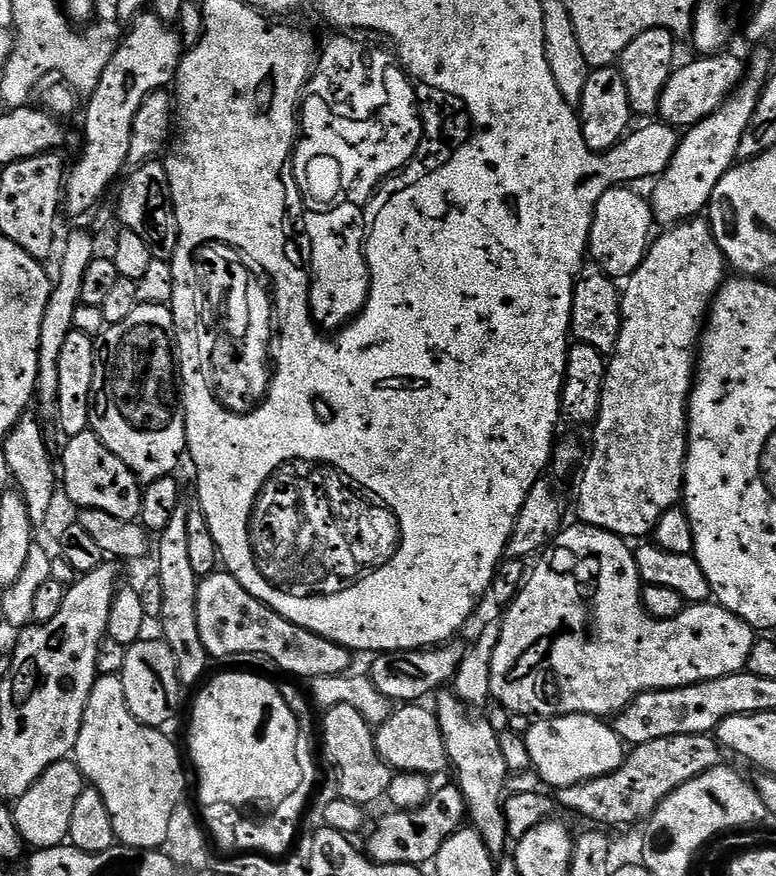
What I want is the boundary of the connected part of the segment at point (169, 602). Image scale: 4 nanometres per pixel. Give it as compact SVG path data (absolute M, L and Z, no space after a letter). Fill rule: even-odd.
M187 507L176 508L169 525L159 533L160 549L156 552L157 568L154 568L155 575L159 576L162 582L162 614L158 617L159 635L168 643L170 650L174 650L174 662L178 666L181 685L184 686L196 683L199 685L205 679L204 671L207 670L208 664L210 665L206 645L202 642L202 634L198 630L198 586L201 577L196 576L190 567L186 539L187 513Z

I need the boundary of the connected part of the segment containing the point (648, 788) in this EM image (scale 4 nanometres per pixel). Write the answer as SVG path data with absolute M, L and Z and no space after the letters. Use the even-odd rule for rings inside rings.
M678 734L670 738L654 738L654 742L637 744L625 755L623 762L605 776L582 780L572 786L559 786L555 789L554 800L568 812L577 812L588 820L593 820L593 825L608 826L604 824L636 824L647 821L652 812L661 804L669 794L678 790L690 778L698 778L706 770L715 768L722 760L722 749L715 739L708 734Z

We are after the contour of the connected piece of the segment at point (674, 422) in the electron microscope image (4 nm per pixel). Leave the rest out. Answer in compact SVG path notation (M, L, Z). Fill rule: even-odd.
M691 218L681 220L679 223L665 227L660 237L657 235L651 241L648 253L642 258L638 270L634 270L632 276L627 277L622 288L620 297L620 333L616 349L610 353L607 361L608 369L604 375L602 386L602 402L598 410L598 418L592 432L592 453L587 453L586 463L583 465L584 477L580 480L580 497L576 500L576 508L580 511L579 519L591 526L601 528L607 532L613 532L615 536L629 538L628 536L644 536L653 531L656 523L660 521L666 510L677 507L681 503L684 491L684 459L688 457L688 398L694 383L694 369L698 355L698 341L702 335L702 321L705 319L706 311L710 301L715 296L717 289L726 279L726 261L724 252L718 246L714 238L711 226L707 219Z

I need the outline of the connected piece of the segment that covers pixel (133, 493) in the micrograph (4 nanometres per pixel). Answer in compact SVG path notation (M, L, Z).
M91 430L67 437L66 443L64 468L62 464L63 495L65 492L76 503L77 509L106 510L106 514L114 514L114 518L136 520L140 515L142 485L130 466L126 466L118 454L110 454Z

